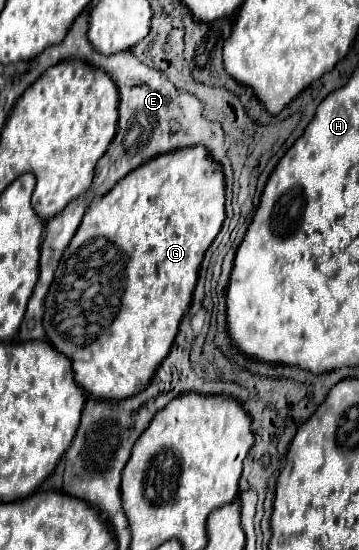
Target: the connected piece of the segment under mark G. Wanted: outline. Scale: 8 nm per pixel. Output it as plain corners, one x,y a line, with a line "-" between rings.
191,146
191,148
173,150
173,152
155,156
147,164
141,164
139,168
129,172
119,184
115,184
115,188
111,188
111,192
107,192
107,196
95,196
95,200
91,202
91,208
85,212
85,218
79,230
75,232
73,240
65,248
61,264
57,266
53,284
45,296
45,318
43,318
49,342
53,344
57,352
63,352
71,360
75,380
87,394
99,400
125,400
129,396
139,394
151,382
151,376
155,374
157,366
163,362
163,358
173,346
173,340
179,330
179,322
191,304
199,266
203,262
207,248
219,234
223,220
225,220
225,178
223,178
221,166
215,164
215,160
211,160
209,152
203,146

